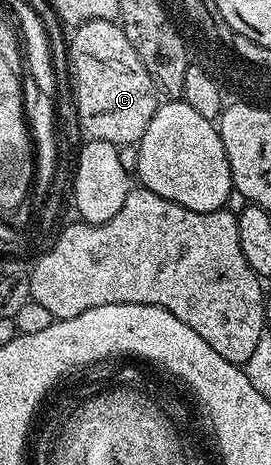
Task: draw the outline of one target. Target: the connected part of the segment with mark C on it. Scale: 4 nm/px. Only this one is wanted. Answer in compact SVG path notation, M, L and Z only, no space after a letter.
M91 20L90 22L82 22L80 26L76 27L69 38L69 70L73 74L73 98L77 101L77 111L79 112L82 131L90 139L98 142L110 142L116 147L140 142L143 132L147 132L147 124L151 124L151 116L155 116L157 111L159 91L156 84L151 80L147 68L143 68L143 60L139 60L135 48L131 48L131 40L127 40L127 36L121 31L120 25L113 20Z

